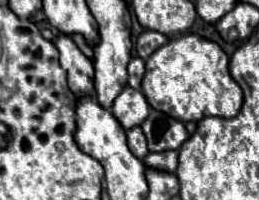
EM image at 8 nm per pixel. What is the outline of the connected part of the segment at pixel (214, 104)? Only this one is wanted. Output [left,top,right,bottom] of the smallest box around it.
[141,34,243,122]

